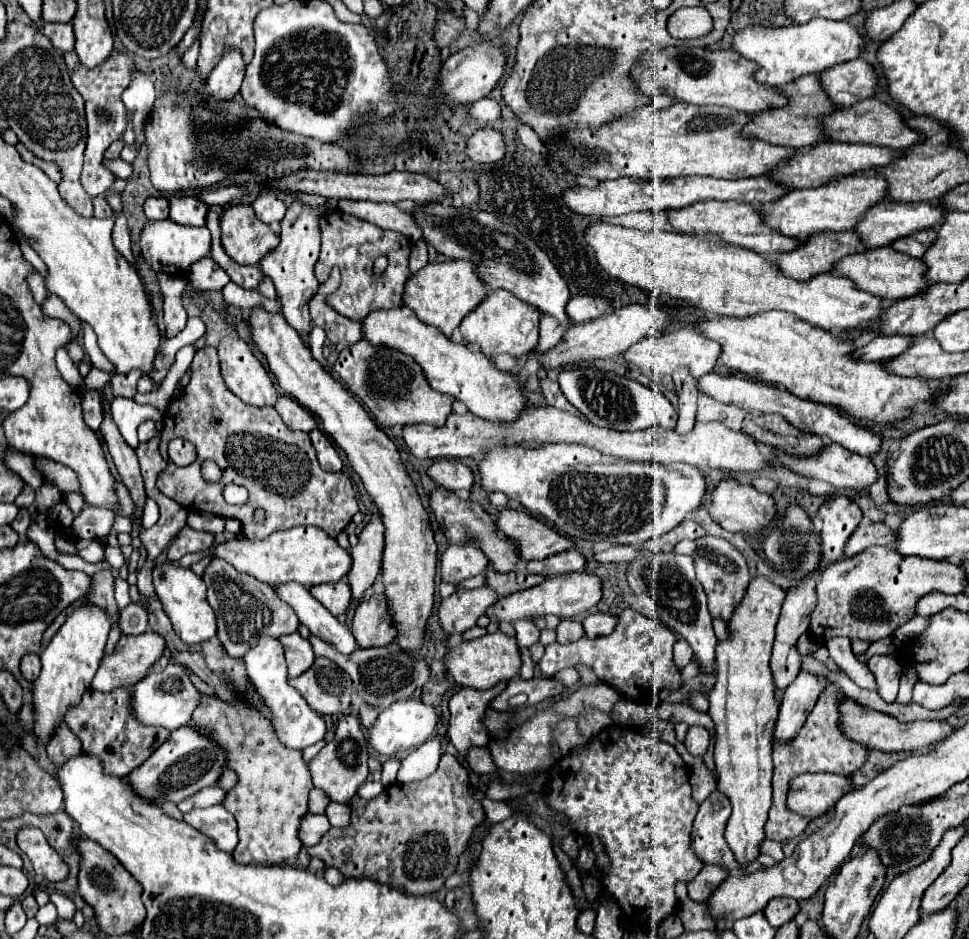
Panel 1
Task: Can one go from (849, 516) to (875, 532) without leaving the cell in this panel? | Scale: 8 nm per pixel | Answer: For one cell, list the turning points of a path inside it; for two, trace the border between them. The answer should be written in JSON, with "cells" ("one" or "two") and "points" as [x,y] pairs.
{"cells":"two","points":[[843,558],[843,550],[847,545],[848,539],[864,519]]}

